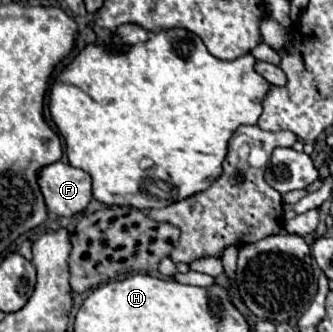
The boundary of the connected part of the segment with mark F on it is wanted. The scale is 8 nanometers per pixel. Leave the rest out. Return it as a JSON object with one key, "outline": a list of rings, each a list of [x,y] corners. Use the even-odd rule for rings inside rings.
{"outline":[[[55,162],[41,172],[41,192],[47,208],[57,216],[75,216],[93,200],[91,176],[67,162]]]}

